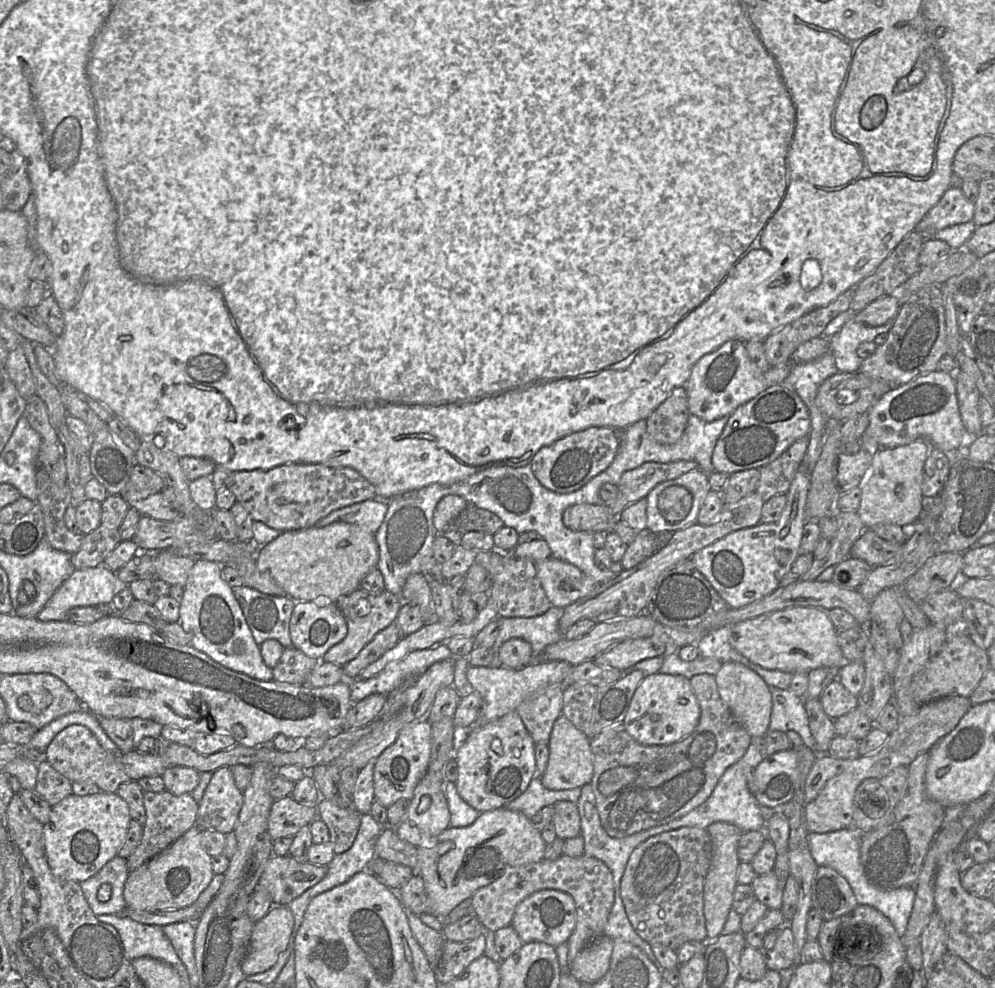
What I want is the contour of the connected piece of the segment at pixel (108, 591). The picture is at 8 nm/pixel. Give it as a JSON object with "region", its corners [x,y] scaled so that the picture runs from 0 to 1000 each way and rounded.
{"region":[[[105,571],[84,577],[75,577],[54,599],[36,624],[41,629],[66,629],[69,628],[69,618],[74,614],[112,613],[114,605],[129,593]]]}

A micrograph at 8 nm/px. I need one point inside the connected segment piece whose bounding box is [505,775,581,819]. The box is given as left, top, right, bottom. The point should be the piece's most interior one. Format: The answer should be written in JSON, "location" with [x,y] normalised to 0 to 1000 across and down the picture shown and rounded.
{"location":[538,807]}

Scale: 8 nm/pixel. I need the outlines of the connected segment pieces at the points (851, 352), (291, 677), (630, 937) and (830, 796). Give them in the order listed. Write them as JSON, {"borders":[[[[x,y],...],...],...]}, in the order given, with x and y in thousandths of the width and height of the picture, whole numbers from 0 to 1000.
{"borders":[[[[858,318],[846,332],[833,343],[834,356],[839,363],[842,377],[862,377],[867,363],[861,359],[861,352],[867,346],[878,346],[886,337],[891,337],[898,329],[899,321],[888,329],[870,330],[859,324]]],[[[285,655],[279,671],[274,676],[274,688],[305,693],[321,669],[323,668],[312,666],[295,655]]],[[[623,899],[618,900],[620,900],[620,903],[617,916],[614,920],[610,935],[607,940],[609,948],[615,950],[624,950],[643,960],[649,966],[652,972],[662,981],[662,983],[665,983],[666,980],[660,973],[654,957],[649,952],[647,952],[636,940],[628,922]]],[[[953,704],[925,715],[918,724],[906,726],[902,737],[894,742],[890,752],[881,760],[860,768],[850,769],[823,764],[819,769],[809,793],[808,818],[813,843],[831,843],[857,836],[858,806],[862,796],[872,787],[885,788],[905,775],[913,776],[925,763],[936,757],[955,742],[976,717],[975,707],[968,704]]]]}

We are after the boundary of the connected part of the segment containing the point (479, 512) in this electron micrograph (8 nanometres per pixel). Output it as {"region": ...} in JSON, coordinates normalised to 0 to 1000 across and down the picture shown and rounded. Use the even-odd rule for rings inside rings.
{"region":[[[470,510],[454,529],[454,535],[464,541],[472,537],[496,541],[506,532],[507,528],[498,520],[474,510]]]}

